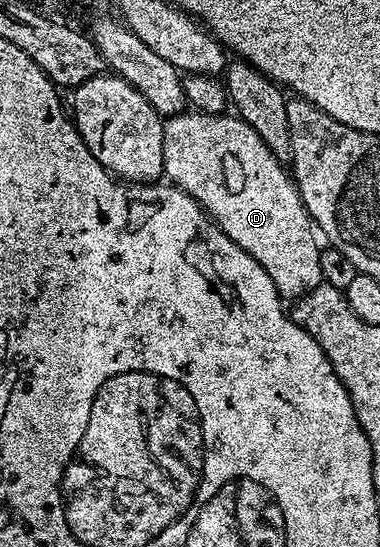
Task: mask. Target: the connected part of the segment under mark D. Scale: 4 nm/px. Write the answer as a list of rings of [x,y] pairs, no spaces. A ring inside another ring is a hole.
[[[194,109],[168,118],[163,125],[163,175],[196,199],[203,206],[203,212],[223,230],[225,237],[241,245],[241,249],[245,249],[245,253],[249,253],[249,257],[273,277],[280,299],[297,300],[304,291],[317,289],[323,282],[319,260],[321,243],[315,240],[317,231],[299,196],[299,188],[288,168],[245,120],[231,113],[202,115]]]

